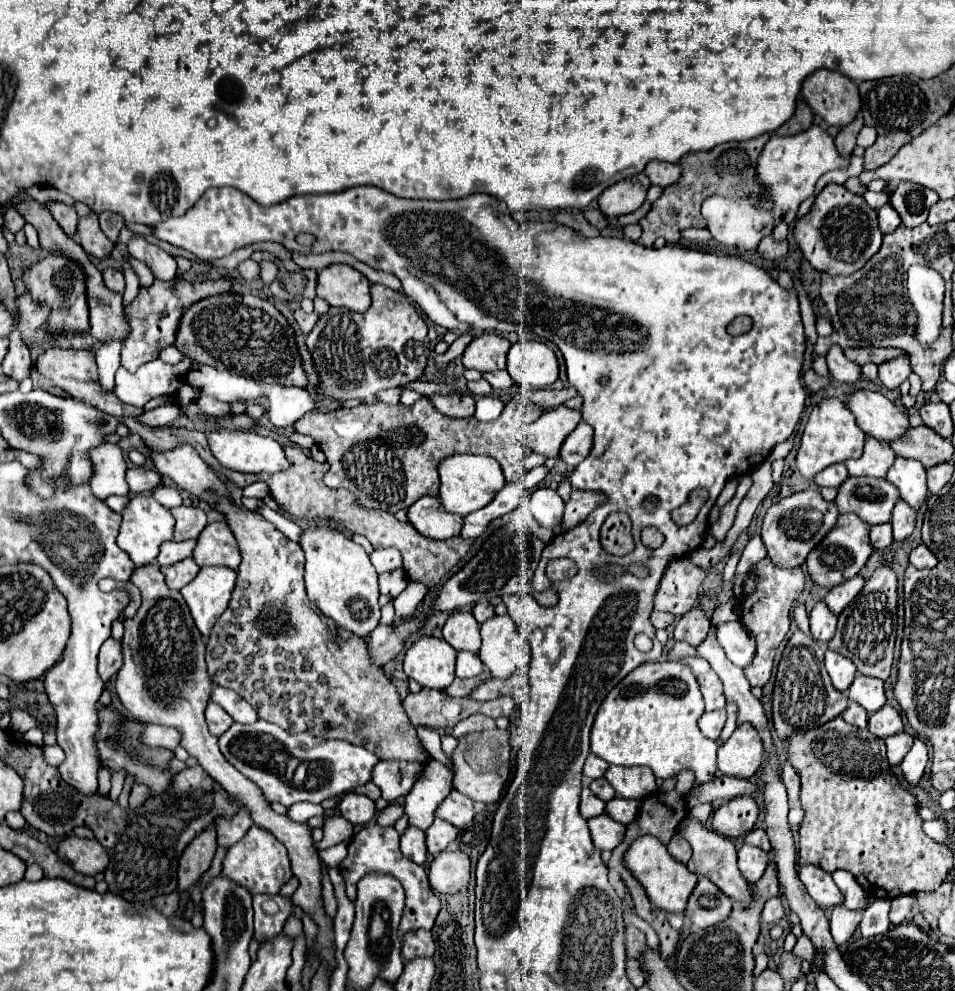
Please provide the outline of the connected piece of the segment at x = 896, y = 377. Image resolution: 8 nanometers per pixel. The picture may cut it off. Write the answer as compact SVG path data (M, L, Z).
M908 353L878 365L878 379L888 389L898 389L898 385L902 381L906 381L910 373L912 373L912 367L910 367L910 355Z

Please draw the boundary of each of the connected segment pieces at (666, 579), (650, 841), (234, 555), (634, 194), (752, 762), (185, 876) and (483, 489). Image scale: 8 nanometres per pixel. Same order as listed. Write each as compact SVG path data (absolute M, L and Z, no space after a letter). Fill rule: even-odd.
M688 557L670 561L660 579L654 597L654 609L668 611L678 617L688 613L698 599L702 581L704 581L704 571L692 565Z
M652 835L638 837L628 847L628 851L624 853L624 867L646 889L646 895L648 895L652 907L662 909L664 913L684 913L686 911L688 897L690 897L690 893L692 893L698 877L692 871L688 871L686 865L674 861L670 857L670 853L666 851L666 845L662 845L656 837L652 837Z
M216 521L204 527L194 549L194 561L198 567L220 565L228 569L238 569L240 549L226 521Z
M638 173L634 177L622 179L614 185L610 185L600 197L598 197L598 205L600 211L604 215L624 215L624 213L632 213L636 211L644 199L646 199L646 191L650 187L650 181L644 173Z
M748 723L736 727L732 737L718 749L718 771L728 777L750 779L764 761L762 741Z
M210 825L210 829L204 829L192 845L182 853L180 865L178 865L178 891L184 893L188 887L198 883L200 875L208 871L212 857L216 853L216 831Z
M452 455L440 463L440 501L448 513L466 517L468 513L486 507L496 493L506 485L500 465L486 455Z

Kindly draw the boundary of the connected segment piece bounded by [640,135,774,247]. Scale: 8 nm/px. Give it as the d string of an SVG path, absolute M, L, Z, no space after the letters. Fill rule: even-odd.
M760 135L758 139L740 141L740 143L722 143L710 151L684 155L678 161L682 167L680 179L674 185L666 187L664 193L660 195L660 199L652 203L650 213L640 219L640 227L642 227L640 243L644 247L652 247L658 237L664 237L668 243L678 243L680 233L684 229L706 227L706 221L702 219L702 213L700 213L700 205L704 199L708 199L712 195L722 195L728 199L736 199L736 197L746 195L748 199L752 199L756 203L756 207L772 209L774 203L768 201L768 197L764 197L764 187L760 185L760 181L756 177L758 157L760 157L768 139L770 139L770 135Z

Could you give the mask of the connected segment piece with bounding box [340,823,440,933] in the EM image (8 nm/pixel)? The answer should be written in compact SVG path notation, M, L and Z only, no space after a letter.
M370 823L366 827L362 827L350 841L348 845L348 855L344 857L344 861L340 863L340 873L346 881L346 895L354 901L356 899L356 883L360 881L360 877L364 873L370 871L380 871L380 873L392 873L404 887L406 891L406 907L402 913L402 923L400 923L400 931L412 931L412 929L432 929L434 919L440 911L440 899L436 897L436 893L430 889L428 883L428 875L426 869L422 865L416 865L412 861L408 861L402 853L400 853L400 835L396 833L394 827L382 827L378 823Z

